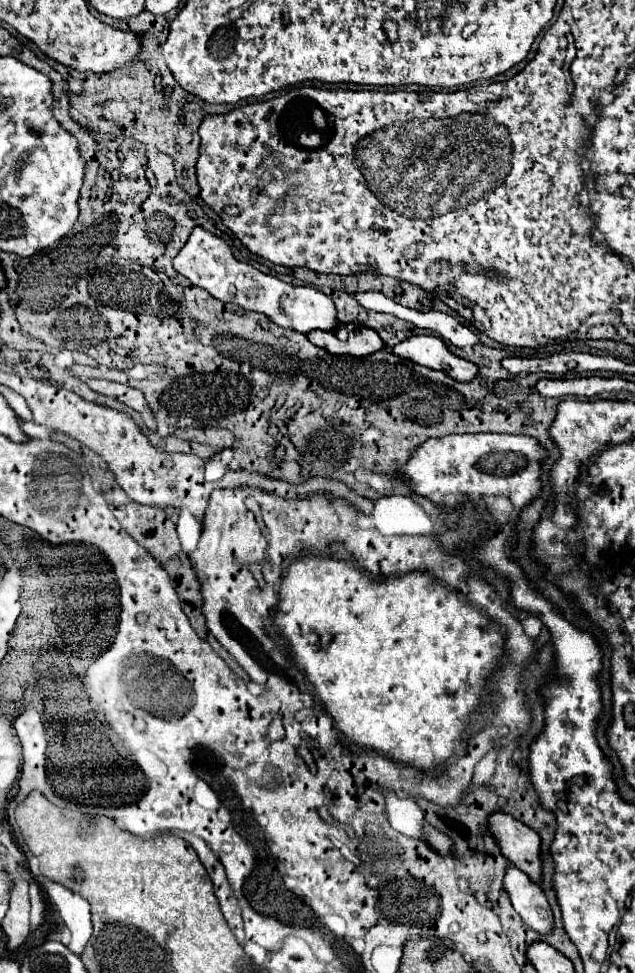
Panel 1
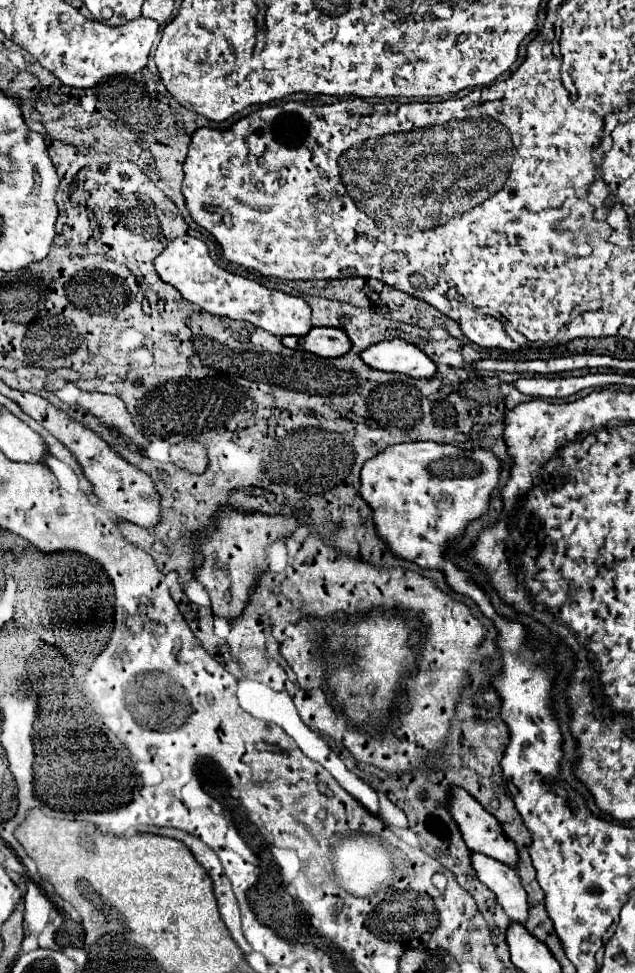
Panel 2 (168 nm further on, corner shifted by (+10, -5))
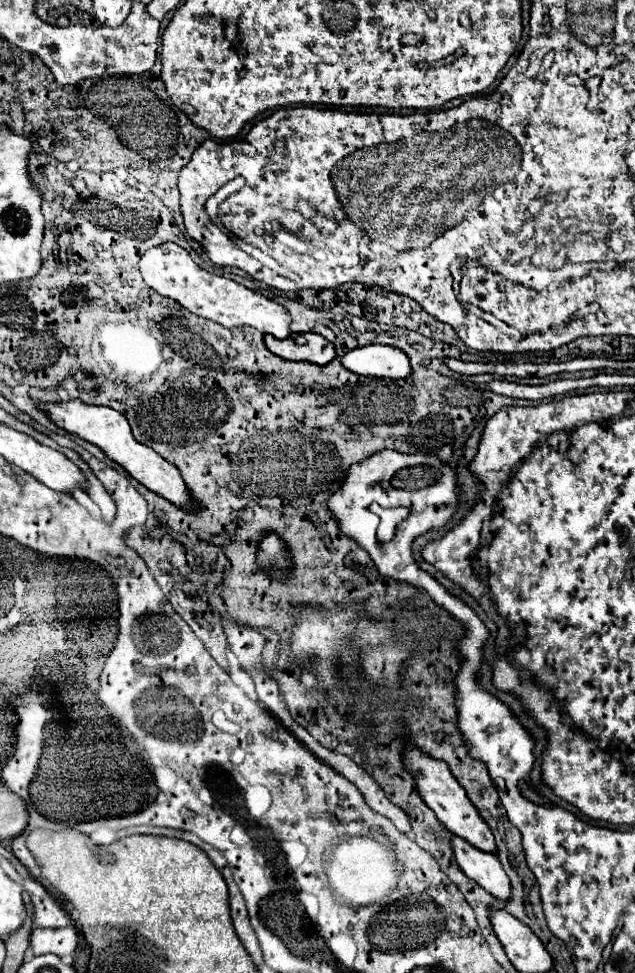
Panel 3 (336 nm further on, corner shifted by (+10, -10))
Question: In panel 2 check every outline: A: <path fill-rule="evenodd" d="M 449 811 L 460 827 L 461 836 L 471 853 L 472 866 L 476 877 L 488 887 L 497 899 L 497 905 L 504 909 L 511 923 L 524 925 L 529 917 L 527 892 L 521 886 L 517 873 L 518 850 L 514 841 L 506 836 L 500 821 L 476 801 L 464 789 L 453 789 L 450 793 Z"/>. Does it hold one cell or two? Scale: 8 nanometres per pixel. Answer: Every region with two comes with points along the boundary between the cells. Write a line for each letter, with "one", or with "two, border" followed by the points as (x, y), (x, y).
A: two, border (471, 853), (484, 853), (516, 869)

